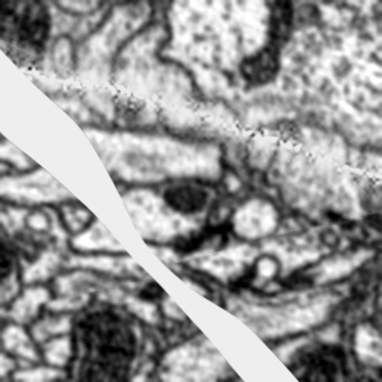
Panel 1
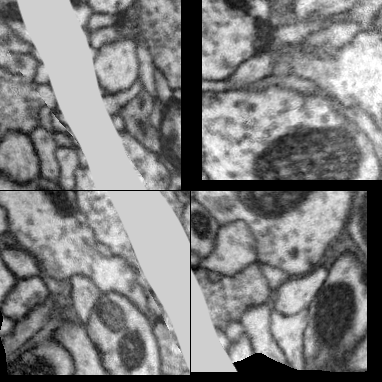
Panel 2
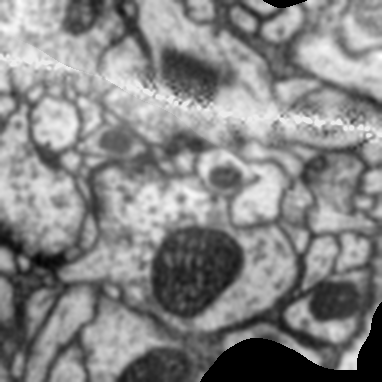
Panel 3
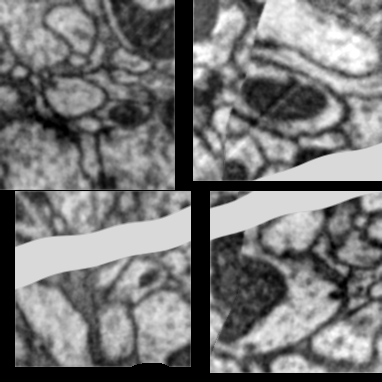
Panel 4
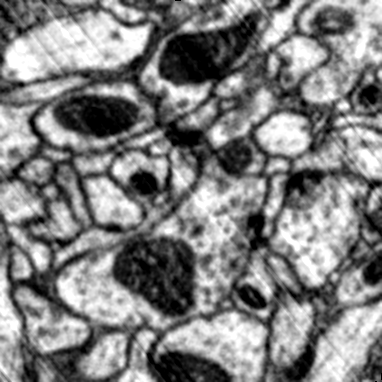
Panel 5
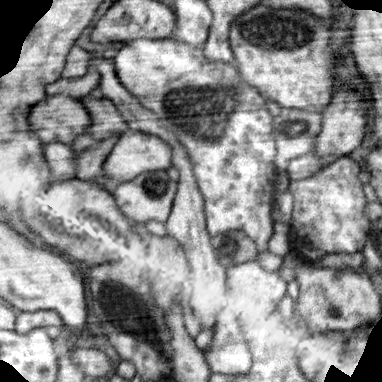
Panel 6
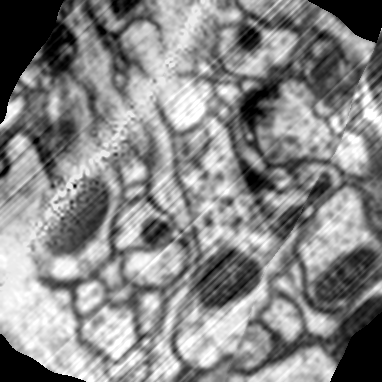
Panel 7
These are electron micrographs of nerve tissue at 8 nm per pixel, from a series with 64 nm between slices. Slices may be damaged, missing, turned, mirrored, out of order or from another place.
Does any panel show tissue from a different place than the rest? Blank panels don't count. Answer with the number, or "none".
1

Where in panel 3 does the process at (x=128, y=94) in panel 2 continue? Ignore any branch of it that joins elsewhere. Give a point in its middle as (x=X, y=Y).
(x=91, y=115)

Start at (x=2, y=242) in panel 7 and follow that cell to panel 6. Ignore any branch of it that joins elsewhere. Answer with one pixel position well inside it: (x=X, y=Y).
(x=29, y=278)

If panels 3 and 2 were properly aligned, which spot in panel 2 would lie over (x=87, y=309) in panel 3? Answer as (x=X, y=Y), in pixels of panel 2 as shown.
(x=326, y=59)

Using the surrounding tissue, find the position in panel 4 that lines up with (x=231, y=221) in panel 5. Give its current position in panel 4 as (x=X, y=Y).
(x=131, y=176)

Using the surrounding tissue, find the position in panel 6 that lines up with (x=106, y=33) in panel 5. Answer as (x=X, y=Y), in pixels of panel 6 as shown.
(x=36, y=293)

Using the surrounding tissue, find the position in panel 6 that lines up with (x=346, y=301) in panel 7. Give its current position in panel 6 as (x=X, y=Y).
(x=256, y=11)

